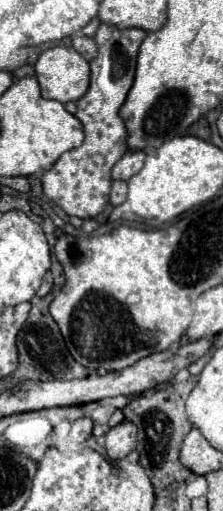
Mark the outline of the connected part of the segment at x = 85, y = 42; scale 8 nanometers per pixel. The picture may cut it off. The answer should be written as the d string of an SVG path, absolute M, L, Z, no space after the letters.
M76 36L72 38L72 46L86 58L86 60L94 60L98 54L98 46L94 42L94 38L88 36Z

